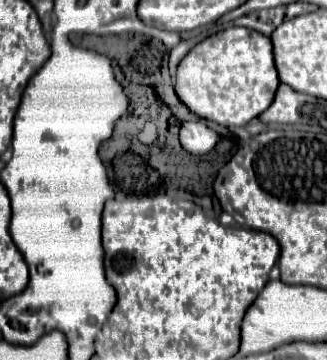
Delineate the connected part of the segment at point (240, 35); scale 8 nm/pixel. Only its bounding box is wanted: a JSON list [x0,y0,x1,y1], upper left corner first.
[177,27,279,127]

